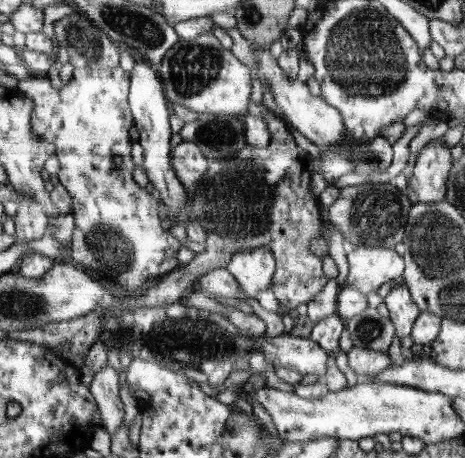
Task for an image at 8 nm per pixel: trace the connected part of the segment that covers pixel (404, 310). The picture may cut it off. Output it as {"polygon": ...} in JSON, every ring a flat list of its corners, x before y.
{"polygon":[[400,283,391,288,384,299,389,310,389,318,395,326,395,334,402,339,411,334,412,325,421,313,413,301,406,283]]}

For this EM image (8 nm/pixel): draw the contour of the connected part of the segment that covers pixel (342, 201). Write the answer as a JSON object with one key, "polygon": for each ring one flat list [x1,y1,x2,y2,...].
{"polygon":[[374,182,342,188,334,204,328,208,321,207,321,234,310,242,310,252,321,261,325,256,330,256,323,229,327,220,343,233,346,247,357,242,366,242,372,246,394,249,406,235,405,226,410,209,411,203,406,194,388,183]]}

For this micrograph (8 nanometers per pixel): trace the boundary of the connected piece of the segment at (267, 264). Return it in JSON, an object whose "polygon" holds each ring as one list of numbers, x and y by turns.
{"polygon":[[262,247,232,255,225,269,234,275,239,287,248,297,257,298,259,292,268,290,271,286,276,268,272,251,268,247]]}

